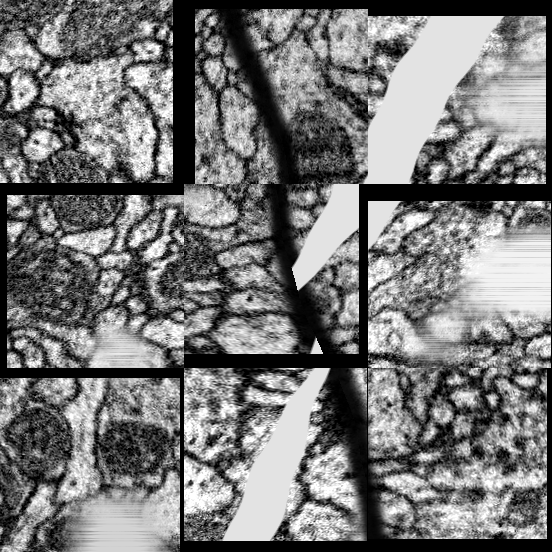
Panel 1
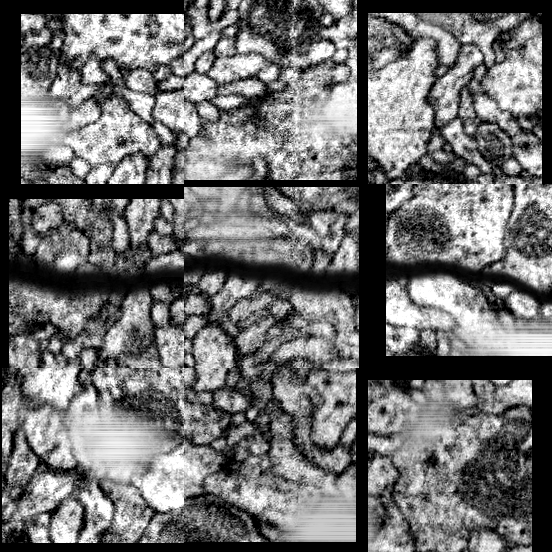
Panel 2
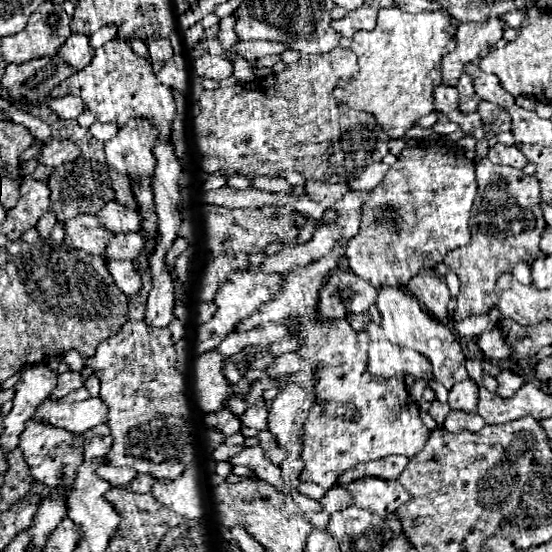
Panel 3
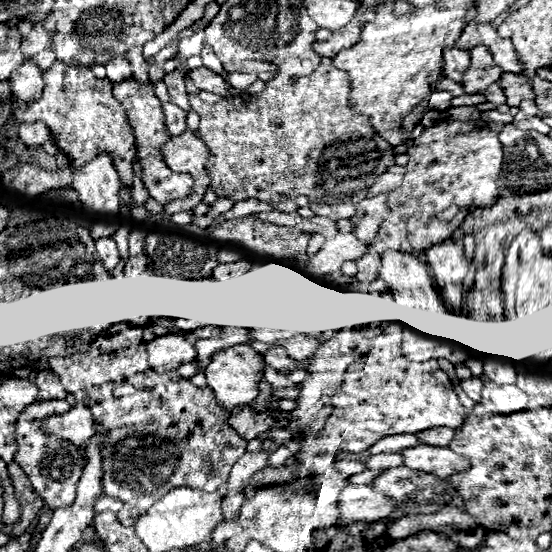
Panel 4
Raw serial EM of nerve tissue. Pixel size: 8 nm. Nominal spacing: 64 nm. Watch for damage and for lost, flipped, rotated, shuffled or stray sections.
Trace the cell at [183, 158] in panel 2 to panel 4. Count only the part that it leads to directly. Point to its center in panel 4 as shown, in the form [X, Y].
[175, 118]

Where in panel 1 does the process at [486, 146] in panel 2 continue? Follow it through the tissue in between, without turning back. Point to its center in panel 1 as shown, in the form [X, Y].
[538, 158]

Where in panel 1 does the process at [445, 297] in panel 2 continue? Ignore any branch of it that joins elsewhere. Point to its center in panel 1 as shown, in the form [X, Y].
[388, 334]

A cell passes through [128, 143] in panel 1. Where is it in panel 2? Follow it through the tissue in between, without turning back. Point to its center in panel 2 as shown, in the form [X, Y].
[120, 132]

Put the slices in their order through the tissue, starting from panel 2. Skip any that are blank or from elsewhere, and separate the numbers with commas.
2, 3, 4, 1

